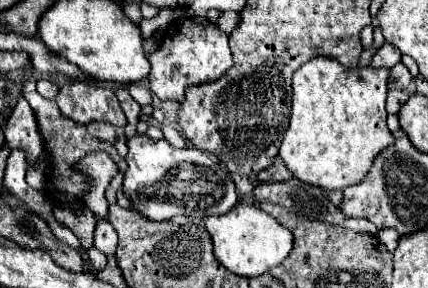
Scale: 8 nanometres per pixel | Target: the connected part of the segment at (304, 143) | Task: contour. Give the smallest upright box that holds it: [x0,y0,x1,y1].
[279,57,393,189]

